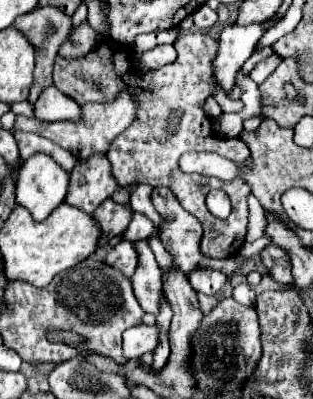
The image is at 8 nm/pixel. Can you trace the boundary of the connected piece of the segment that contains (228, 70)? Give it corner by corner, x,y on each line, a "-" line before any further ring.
278,19
256,25
228,25
220,35
218,57
214,59
214,75
228,95
234,87
234,75
244,65
244,61
254,53
258,39
266,29
270,29

